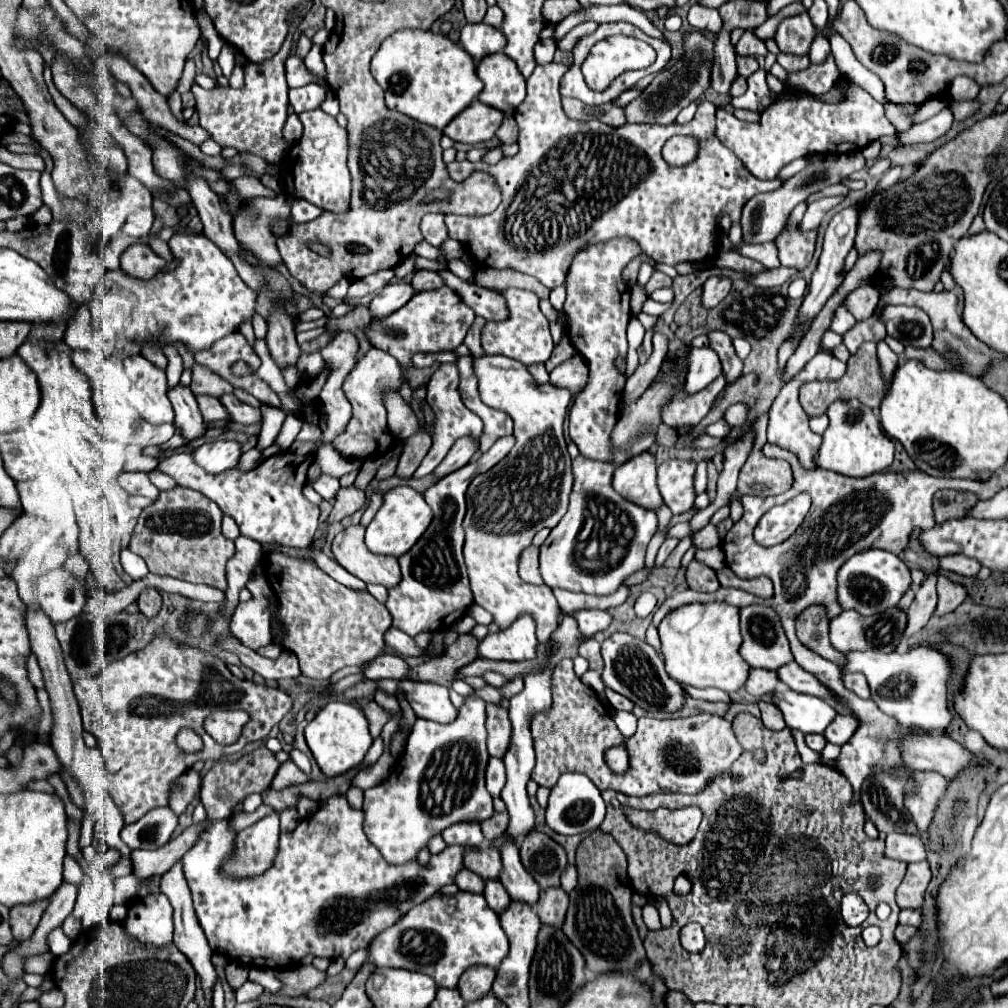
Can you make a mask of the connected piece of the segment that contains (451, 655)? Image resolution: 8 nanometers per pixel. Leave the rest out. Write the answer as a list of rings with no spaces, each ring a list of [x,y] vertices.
[[[461,635],[457,643],[449,645],[443,655],[439,655],[437,659],[413,667],[409,671],[409,677],[405,677],[407,681],[425,681],[425,683],[439,683],[443,687],[451,687],[453,683],[453,675],[455,671],[463,669],[465,665],[469,665],[473,659],[477,657],[475,651],[475,637],[471,635]]]

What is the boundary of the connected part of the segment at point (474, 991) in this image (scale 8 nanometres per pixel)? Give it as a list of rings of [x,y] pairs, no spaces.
[[[475,965],[471,969],[467,969],[467,973],[463,973],[463,977],[459,979],[459,993],[461,997],[469,1003],[469,1001],[479,1001],[481,997],[491,993],[491,985],[495,981],[495,969],[491,967],[483,967],[483,965]]]

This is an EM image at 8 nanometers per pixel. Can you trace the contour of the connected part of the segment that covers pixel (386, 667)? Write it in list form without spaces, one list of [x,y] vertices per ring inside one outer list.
[[[381,653],[379,657],[365,661],[361,667],[367,679],[403,679],[409,671],[405,659],[389,653]]]

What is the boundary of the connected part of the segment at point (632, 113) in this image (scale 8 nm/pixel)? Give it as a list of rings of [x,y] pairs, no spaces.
[[[689,31],[683,39],[685,53],[683,57],[657,73],[657,77],[643,89],[639,97],[635,97],[625,107],[627,123],[657,123],[657,125],[671,125],[681,109],[685,109],[691,101],[699,99],[711,87],[711,69],[715,61],[715,39],[707,39],[701,31]]]

